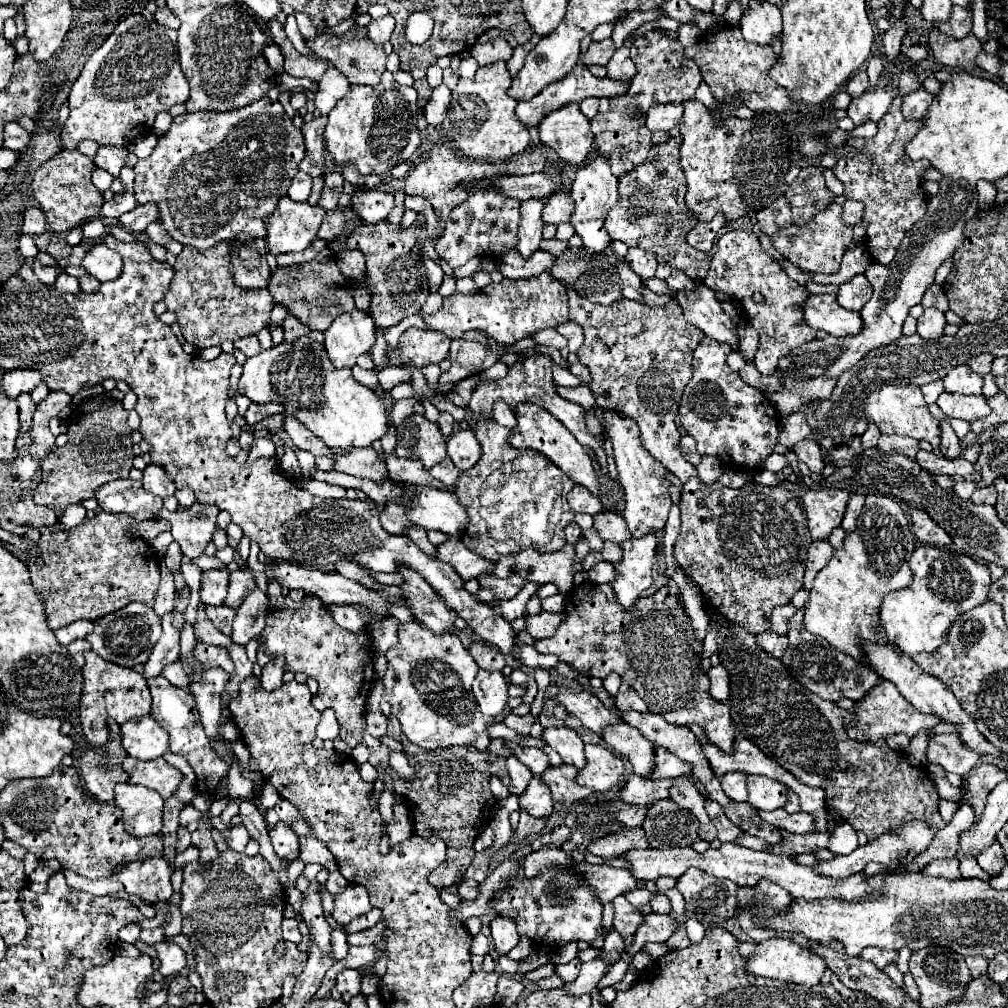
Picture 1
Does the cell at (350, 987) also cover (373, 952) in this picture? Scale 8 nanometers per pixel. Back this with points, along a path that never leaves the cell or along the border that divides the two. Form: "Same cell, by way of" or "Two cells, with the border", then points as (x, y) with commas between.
Two cells, with the border (335, 987), (336, 976), (340, 972), (342, 972), (342, 970), (354, 969), (363, 972)

